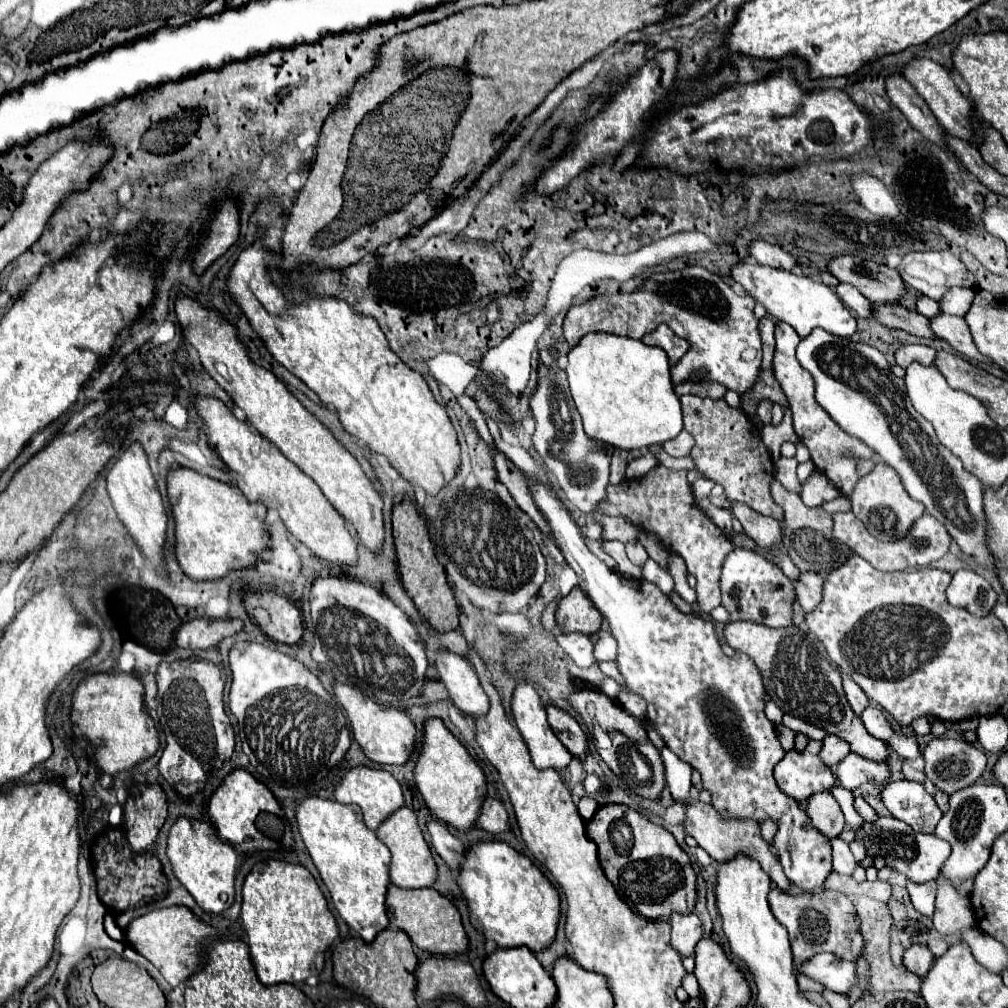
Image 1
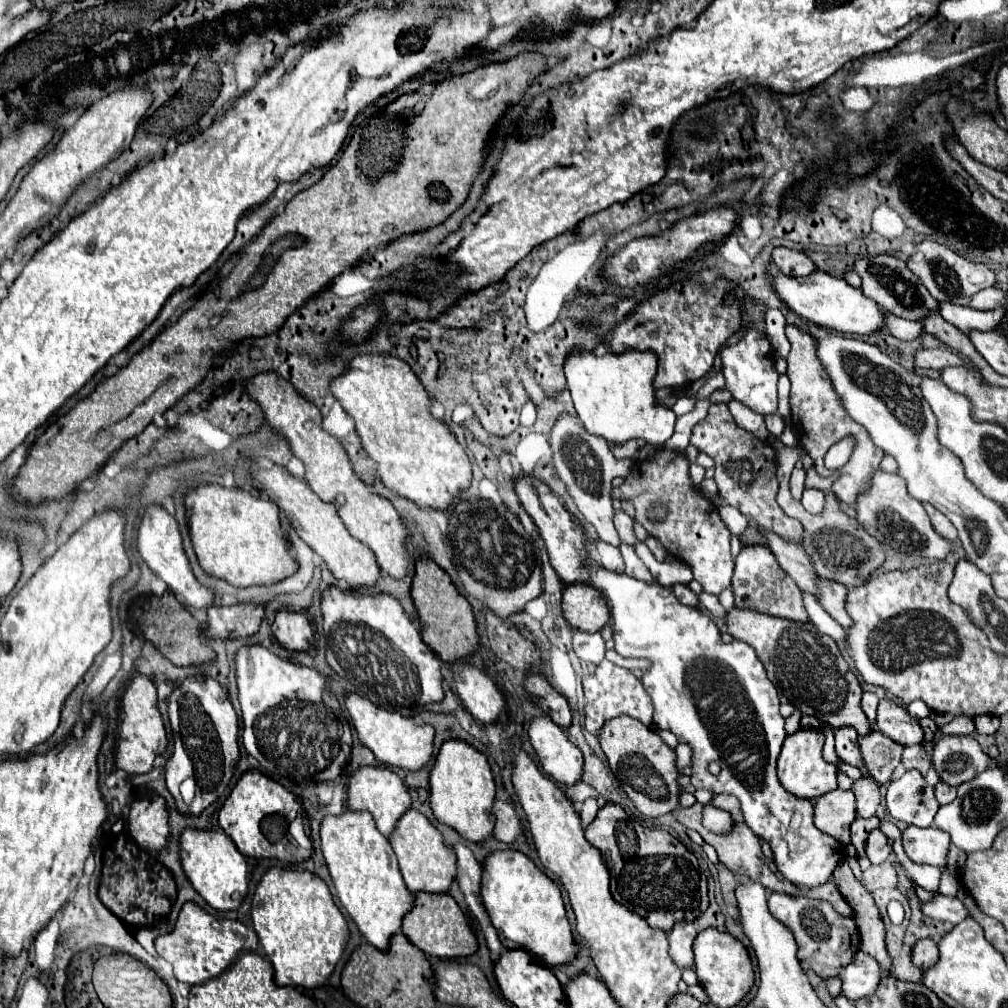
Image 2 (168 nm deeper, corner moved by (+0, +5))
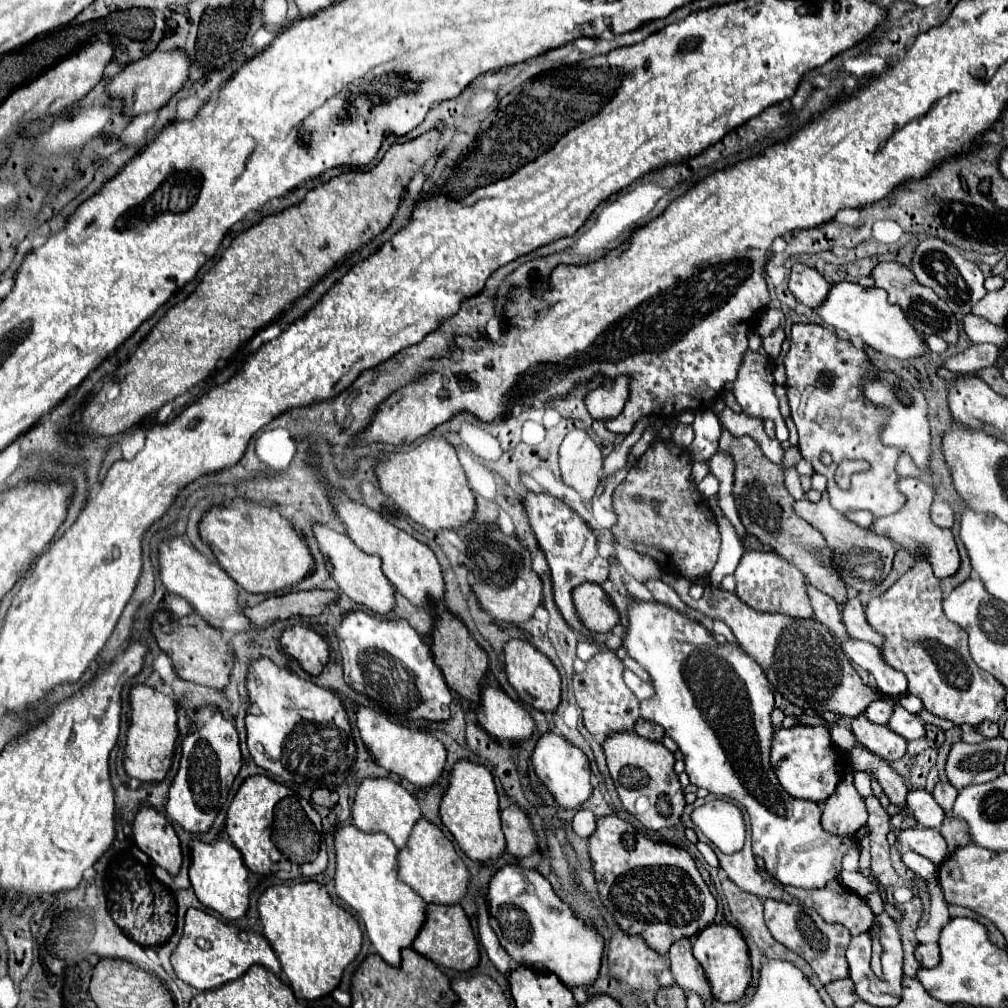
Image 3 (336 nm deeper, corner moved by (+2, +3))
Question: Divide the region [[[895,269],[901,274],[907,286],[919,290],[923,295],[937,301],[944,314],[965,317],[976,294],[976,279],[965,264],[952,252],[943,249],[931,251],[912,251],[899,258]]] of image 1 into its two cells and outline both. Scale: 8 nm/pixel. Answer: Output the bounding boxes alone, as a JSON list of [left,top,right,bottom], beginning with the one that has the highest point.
[[895,249,976,302],[938,287,976,317]]

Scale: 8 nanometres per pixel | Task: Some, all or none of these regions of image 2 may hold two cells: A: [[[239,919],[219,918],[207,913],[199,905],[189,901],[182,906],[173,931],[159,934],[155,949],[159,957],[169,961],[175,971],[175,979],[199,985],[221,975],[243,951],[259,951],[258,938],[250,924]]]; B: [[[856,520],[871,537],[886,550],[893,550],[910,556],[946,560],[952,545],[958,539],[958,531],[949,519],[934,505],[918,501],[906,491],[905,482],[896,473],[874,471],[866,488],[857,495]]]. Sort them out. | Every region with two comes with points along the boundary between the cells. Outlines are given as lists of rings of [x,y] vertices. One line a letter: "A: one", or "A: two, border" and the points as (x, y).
A: one
B: two, border (922, 502), (921, 504), (931, 526), (949, 544)

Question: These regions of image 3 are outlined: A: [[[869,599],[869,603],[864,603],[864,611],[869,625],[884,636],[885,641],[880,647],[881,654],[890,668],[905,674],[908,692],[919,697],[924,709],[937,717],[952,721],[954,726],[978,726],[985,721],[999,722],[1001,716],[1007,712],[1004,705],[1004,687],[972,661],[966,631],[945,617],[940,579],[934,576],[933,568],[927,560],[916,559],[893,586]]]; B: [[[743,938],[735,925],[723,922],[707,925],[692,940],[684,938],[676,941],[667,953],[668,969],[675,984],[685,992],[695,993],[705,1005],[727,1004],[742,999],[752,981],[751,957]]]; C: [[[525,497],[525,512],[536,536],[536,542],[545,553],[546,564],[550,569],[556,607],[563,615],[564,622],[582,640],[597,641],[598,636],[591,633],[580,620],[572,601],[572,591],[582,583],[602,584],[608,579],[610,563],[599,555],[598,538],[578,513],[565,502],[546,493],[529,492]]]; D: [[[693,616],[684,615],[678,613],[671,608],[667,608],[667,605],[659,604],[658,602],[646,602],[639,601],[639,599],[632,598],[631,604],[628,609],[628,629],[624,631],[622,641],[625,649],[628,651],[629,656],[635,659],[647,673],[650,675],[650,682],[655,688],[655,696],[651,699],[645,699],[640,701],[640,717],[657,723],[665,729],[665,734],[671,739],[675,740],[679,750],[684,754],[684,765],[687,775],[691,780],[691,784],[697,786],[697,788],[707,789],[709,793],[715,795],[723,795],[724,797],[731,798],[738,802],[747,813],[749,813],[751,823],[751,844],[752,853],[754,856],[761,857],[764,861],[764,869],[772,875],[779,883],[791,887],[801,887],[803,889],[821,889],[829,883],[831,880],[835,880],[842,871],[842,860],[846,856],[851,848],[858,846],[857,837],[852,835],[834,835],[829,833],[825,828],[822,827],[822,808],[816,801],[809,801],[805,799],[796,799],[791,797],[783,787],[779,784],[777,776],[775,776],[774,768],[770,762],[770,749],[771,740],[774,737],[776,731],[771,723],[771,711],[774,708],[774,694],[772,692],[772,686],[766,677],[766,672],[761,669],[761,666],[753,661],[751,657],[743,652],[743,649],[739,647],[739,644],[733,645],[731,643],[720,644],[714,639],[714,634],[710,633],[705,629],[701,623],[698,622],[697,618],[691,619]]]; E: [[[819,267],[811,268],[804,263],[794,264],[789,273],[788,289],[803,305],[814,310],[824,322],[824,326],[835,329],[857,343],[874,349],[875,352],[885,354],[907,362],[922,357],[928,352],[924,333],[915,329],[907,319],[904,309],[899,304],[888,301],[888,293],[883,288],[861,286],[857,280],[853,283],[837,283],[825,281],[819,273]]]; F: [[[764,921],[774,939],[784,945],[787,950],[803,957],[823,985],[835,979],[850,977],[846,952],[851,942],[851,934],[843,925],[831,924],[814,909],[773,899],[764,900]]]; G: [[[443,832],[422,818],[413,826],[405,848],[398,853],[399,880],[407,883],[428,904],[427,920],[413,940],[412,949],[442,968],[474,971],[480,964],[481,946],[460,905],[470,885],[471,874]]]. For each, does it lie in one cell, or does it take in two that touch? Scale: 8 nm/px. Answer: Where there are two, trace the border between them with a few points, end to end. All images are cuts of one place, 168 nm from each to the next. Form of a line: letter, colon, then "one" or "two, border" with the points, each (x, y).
A: one
B: two, border (692, 940), (692, 956), (702, 966), (704, 975), (711, 988), (712, 996), (716, 1002)
C: one
D: one
E: two, border (832, 283), (828, 295), (814, 310)
F: one
G: two, border (428, 904), (444, 904), (459, 904)

